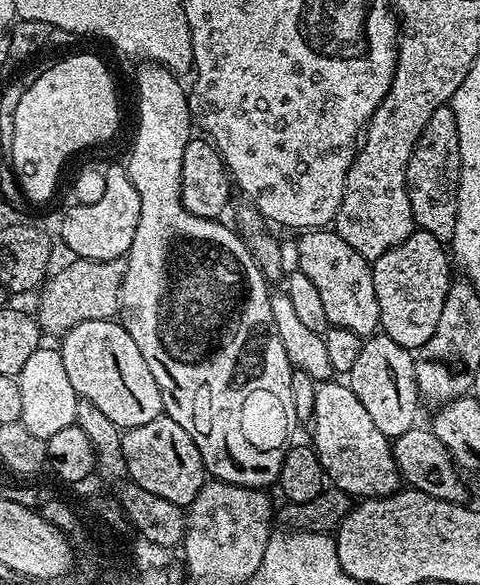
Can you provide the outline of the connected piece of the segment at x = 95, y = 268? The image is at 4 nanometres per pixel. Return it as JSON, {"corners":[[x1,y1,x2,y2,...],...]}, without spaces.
{"corners":[[76,258,55,272,44,282,40,290,36,324,42,334,64,336,73,327,85,321,112,320,119,310,119,291,123,283,127,262,110,259,109,262,93,262,90,259]]}

